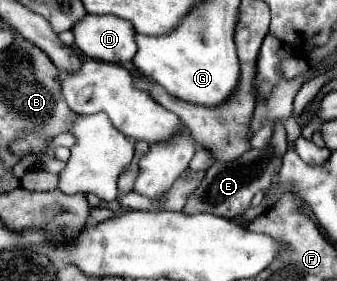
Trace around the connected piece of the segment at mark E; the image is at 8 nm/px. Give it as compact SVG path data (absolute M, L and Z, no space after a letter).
M281 122L275 124L271 146L267 148L253 148L245 152L241 158L235 162L215 162L207 172L205 178L201 180L199 188L189 196L183 212L211 212L215 216L235 220L243 214L243 210L251 204L251 198L255 196L257 190L267 190L273 182L273 176L277 168L281 166L281 156L287 152L287 142L285 142L285 128Z

